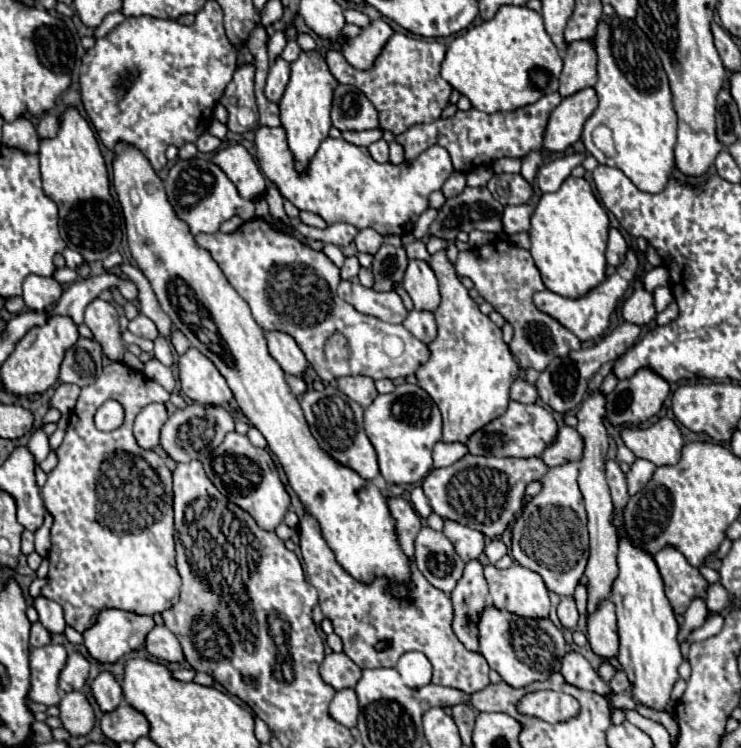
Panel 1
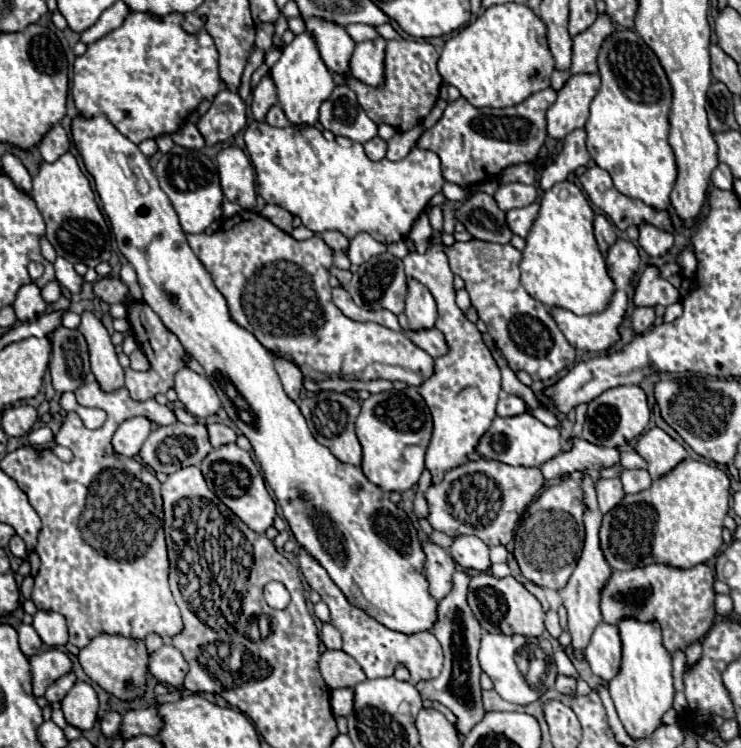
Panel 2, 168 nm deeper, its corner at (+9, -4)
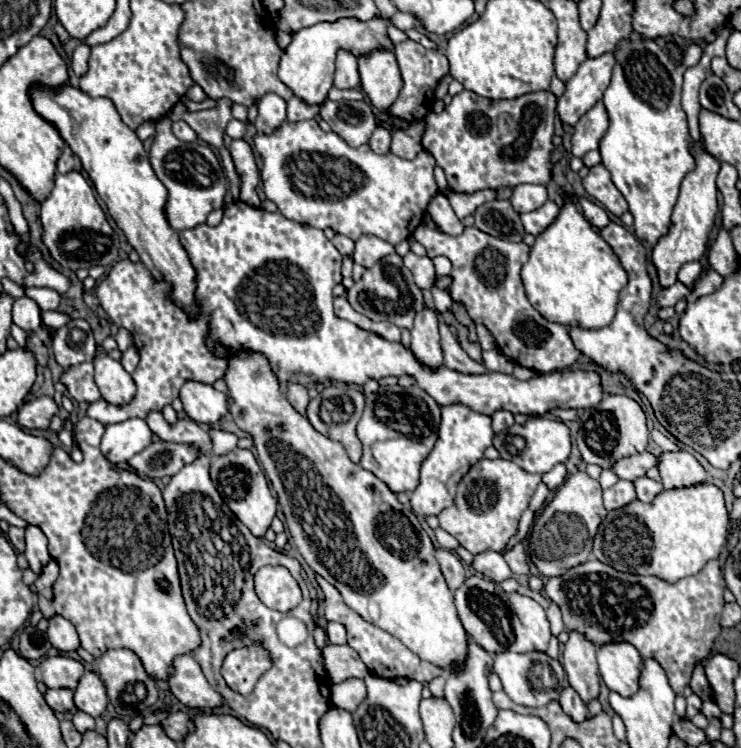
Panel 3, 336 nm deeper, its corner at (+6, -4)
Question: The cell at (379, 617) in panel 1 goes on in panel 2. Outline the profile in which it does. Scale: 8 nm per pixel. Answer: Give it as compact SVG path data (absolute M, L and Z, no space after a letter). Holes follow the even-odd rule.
M301 548L301 552L299 552L299 566L301 566L301 572L303 572L305 580L309 582L311 590L315 590L321 596L321 600L329 606L329 610L331 610L331 624L343 636L343 650L351 658L355 658L355 662L361 666L361 670L367 674L367 678L393 676L393 670L395 670L397 662L403 662L409 668L413 684L417 684L421 680L437 678L441 674L441 668L443 668L443 648L441 648L441 644L439 644L439 640L435 638L433 632L425 630L425 632L415 632L415 634L403 634L403 632L385 628L381 622L373 620L367 612L361 612L361 608L349 604L345 594L329 578L325 568L319 564L319 560L309 556L305 552L305 548Z

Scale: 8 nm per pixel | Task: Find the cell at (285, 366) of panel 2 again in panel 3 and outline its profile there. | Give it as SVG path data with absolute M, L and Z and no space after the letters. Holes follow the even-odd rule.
M288 384L286 396L288 396L288 402L294 406L294 410L300 412L302 416L306 416L306 406L308 406L308 402L310 402L306 388L300 386L300 384Z

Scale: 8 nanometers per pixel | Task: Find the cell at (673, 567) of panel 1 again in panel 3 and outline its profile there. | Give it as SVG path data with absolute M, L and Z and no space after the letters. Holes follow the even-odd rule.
M596 558L578 564L564 576L548 578L546 596L558 604L564 630L584 632L594 648L612 642L630 642L644 658L656 660L676 694L680 694L692 678L692 670L710 658L714 640L720 634L720 614L724 608L724 576L718 560L710 560L696 576L686 576L676 584L668 584L656 576L638 576L616 572L612 566Z

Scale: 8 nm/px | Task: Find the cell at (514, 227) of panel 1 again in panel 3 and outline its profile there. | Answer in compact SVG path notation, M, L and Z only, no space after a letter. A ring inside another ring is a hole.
M548 200L542 208L538 208L534 212L520 214L520 218L522 218L524 230L528 234L538 236L540 232L544 232L544 228L548 228L548 224L552 224L552 220L556 220L558 212L560 212L560 206L556 202L552 202L552 200Z

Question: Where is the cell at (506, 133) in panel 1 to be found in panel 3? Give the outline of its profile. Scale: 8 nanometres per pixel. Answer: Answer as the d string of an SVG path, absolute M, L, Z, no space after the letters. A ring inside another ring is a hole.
M462 90L460 94L456 94L452 98L452 102L440 112L430 112L426 118L426 132L422 136L422 146L424 150L428 150L434 158L436 158L436 164L442 166L444 174L446 174L446 180L448 180L448 186L450 190L454 192L464 192L464 194L474 194L478 190L500 190L500 188L516 188L518 184L524 184L524 182L530 182L530 184L548 184L550 178L552 178L552 162L550 162L550 154L554 150L552 146L552 136L554 136L554 120L556 120L556 96L552 92L530 92L530 94L524 94L524 96L518 96L516 100L488 100L488 98L482 98L482 96L476 96L476 92L470 92L470 90ZM504 116L504 126L498 122L498 118Z

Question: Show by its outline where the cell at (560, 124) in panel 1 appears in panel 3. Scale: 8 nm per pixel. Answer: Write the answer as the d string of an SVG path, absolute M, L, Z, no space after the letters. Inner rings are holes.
M606 52L598 58L586 58L578 72L566 82L566 92L558 100L558 116L566 124L576 124L582 114L586 114L598 98L604 94L604 88L610 84L612 68L616 60L612 60L612 52Z

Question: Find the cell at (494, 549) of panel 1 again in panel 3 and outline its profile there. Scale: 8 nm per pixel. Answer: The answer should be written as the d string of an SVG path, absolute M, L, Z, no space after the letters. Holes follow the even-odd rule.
M516 544L508 554L504 554L504 560L508 562L514 574L528 574L528 560L526 560L526 552L522 544Z

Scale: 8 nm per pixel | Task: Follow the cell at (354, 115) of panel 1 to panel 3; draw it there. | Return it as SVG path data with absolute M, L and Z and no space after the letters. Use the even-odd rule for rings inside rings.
M326 100L320 106L320 116L350 146L368 144L372 132L376 130L376 118L366 100Z

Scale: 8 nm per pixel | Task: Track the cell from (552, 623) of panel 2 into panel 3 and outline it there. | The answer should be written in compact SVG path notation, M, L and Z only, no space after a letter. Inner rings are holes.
M550 604L548 610L546 610L546 618L550 622L550 628L552 628L552 634L560 634L564 630L564 624L562 624L562 614L560 614L560 608L556 604Z

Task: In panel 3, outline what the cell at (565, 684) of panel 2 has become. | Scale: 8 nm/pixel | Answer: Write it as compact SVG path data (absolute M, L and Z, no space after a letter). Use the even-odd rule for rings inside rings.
M570 686L562 690L562 694L560 694L560 706L562 706L562 710L574 722L582 722L586 718L586 714L588 714L588 706L580 700L580 696Z

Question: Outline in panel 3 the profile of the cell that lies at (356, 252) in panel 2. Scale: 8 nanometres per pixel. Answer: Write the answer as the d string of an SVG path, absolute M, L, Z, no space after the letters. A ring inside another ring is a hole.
M362 236L356 242L356 250L354 250L354 262L364 266L364 268L372 268L380 258L384 258L386 254L394 252L394 246L390 246L388 242L376 238L376 236Z

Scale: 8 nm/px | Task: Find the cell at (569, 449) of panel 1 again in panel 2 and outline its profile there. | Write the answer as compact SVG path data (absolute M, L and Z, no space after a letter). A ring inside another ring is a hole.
M571 438L571 448L563 450L553 460L547 460L541 466L541 472L545 480L549 480L575 470L579 472L591 470L591 468L601 470L601 468L613 466L615 462L619 462L617 448L601 448L597 444L589 444L583 438Z

